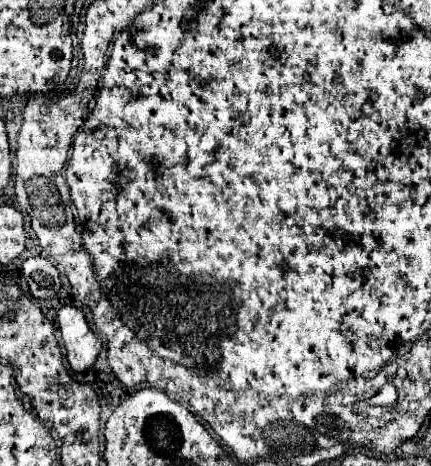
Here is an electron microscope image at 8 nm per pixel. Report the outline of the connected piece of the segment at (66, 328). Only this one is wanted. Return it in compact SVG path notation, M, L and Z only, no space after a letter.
M63 306L57 314L57 322L71 368L75 372L89 370L95 364L103 342L91 332L85 314L75 306Z

